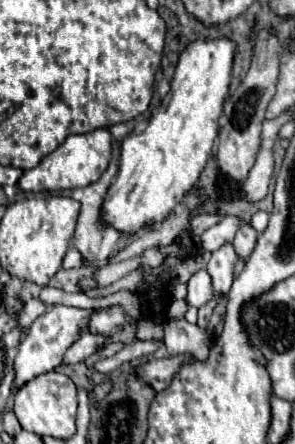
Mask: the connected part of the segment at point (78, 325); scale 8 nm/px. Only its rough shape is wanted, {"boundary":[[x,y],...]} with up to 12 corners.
{"boundary":[[54,305],[16,355],[16,385],[54,371],[94,309]]}

